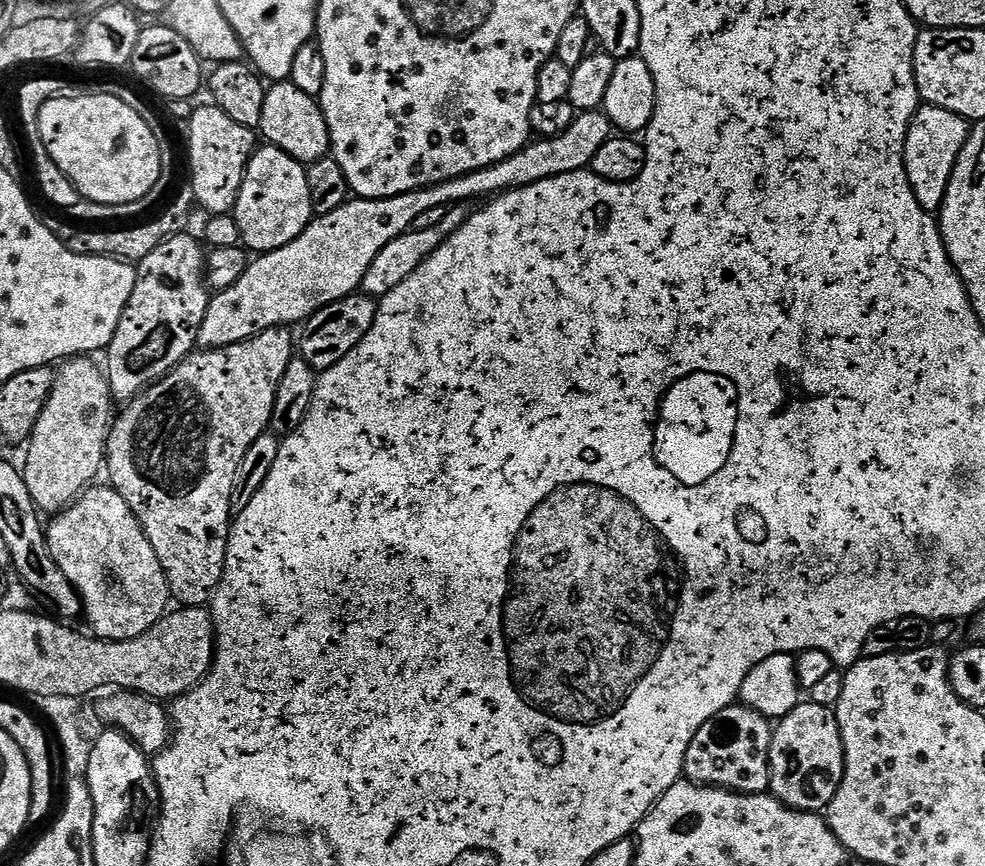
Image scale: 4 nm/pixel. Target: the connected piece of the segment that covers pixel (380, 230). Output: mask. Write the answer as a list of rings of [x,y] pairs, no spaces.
[[[603,111],[582,112],[575,117],[573,124],[565,133],[552,139],[537,139],[529,143],[520,152],[514,153],[510,158],[502,162],[492,164],[489,168],[474,170],[465,176],[459,176],[453,180],[447,180],[441,184],[434,184],[431,188],[420,188],[417,192],[407,192],[391,196],[385,200],[365,200],[363,198],[350,198],[338,210],[331,214],[318,216],[312,223],[294,238],[286,246],[282,246],[273,252],[265,252],[257,255],[249,263],[248,268],[225,292],[216,292],[209,299],[206,318],[200,327],[200,333],[196,339],[201,349],[222,348],[237,344],[243,340],[249,340],[251,336],[257,336],[271,328],[283,328],[285,326],[303,325],[318,310],[338,302],[342,298],[353,295],[361,287],[367,270],[388,242],[393,242],[404,232],[409,231],[415,225],[417,218],[432,210],[434,207],[448,208],[453,205],[467,205],[468,200],[480,200],[495,198],[503,193],[511,192],[514,188],[525,188],[534,182],[542,182],[546,178],[554,178],[558,174],[567,172],[579,172],[591,165],[594,154],[602,150],[602,146],[613,135],[612,123]]]

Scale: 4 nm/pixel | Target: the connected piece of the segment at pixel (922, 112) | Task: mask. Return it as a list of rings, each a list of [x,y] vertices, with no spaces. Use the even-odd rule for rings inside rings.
[[[924,104],[916,109],[916,117],[912,119],[908,140],[904,144],[904,169],[914,190],[914,198],[918,198],[927,212],[939,213],[944,205],[958,154],[962,154],[962,146],[966,146],[969,131],[969,121],[950,110],[942,110],[933,104]]]

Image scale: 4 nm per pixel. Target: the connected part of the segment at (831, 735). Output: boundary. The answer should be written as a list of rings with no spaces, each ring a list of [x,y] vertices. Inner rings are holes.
[[[802,702],[789,716],[775,725],[768,761],[772,767],[771,795],[788,808],[797,808],[799,812],[823,813],[834,794],[838,794],[838,786],[844,777],[844,747],[835,711],[826,706]]]

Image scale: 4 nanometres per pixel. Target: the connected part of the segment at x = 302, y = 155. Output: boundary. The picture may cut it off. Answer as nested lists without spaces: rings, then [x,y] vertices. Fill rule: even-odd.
[[[276,82],[265,91],[262,106],[262,122],[258,129],[259,135],[264,136],[271,147],[290,154],[298,163],[305,166],[316,164],[329,155],[332,139],[326,126],[324,112],[320,101],[315,96],[303,93],[291,82]]]

